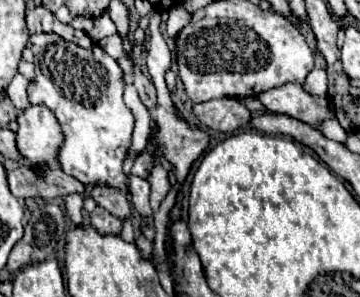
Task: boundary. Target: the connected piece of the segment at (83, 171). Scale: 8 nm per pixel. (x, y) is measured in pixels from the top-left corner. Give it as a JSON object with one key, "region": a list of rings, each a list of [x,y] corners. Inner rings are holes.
{"region":[[[55,33],[31,35],[27,47],[35,59],[35,79],[27,85],[33,105],[47,105],[63,131],[63,147],[59,147],[61,169],[81,183],[107,183],[127,191],[127,175],[123,171],[125,151],[131,147],[135,117],[123,103],[123,69],[99,45],[83,49],[65,41]]]}

